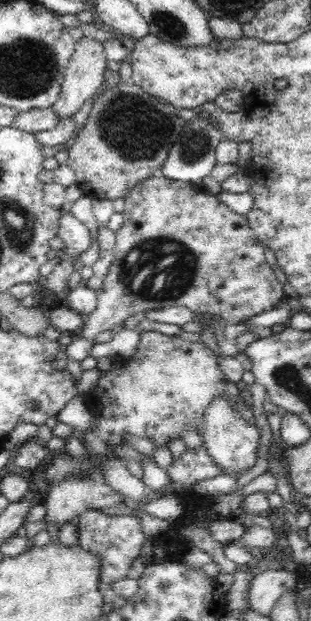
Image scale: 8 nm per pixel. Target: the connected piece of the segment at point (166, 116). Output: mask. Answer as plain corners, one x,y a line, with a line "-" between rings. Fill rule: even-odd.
120,81
92,101
76,142
67,150
66,165
72,168
84,195
94,199
125,199
141,180
162,168
169,147
176,144
184,126
186,120
176,114
172,104
162,102
134,83

